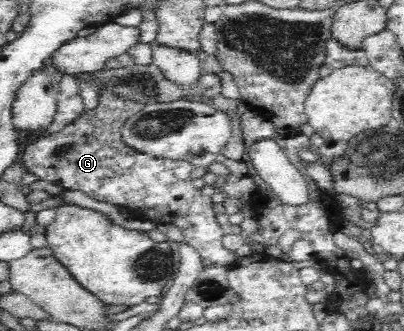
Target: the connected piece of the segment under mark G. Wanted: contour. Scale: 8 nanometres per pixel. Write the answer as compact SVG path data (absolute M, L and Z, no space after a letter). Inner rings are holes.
M102 93L97 109L86 109L72 124L59 132L40 136L31 142L22 152L20 163L27 168L27 172L35 174L38 180L60 184L63 190L82 190L92 198L128 209L133 217L152 220L156 224L174 224L183 233L184 242L195 248L204 260L214 265L230 266L236 257L234 252L227 251L222 245L222 237L225 234L212 211L211 197L200 193L192 183L190 173L193 166L186 161L153 158L122 143L120 128L130 116L140 112L142 107L142 104L123 101L112 93Z

